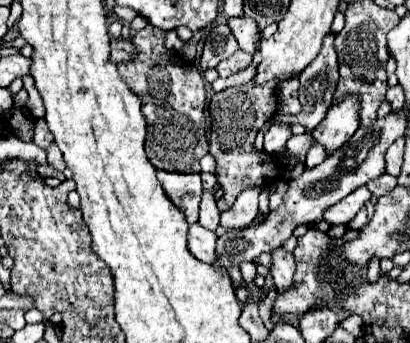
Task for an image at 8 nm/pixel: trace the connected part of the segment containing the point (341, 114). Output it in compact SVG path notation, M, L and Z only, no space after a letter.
M342 97L332 105L324 121L312 131L316 143L324 145L328 153L344 145L354 131L360 127L360 99L358 97Z

